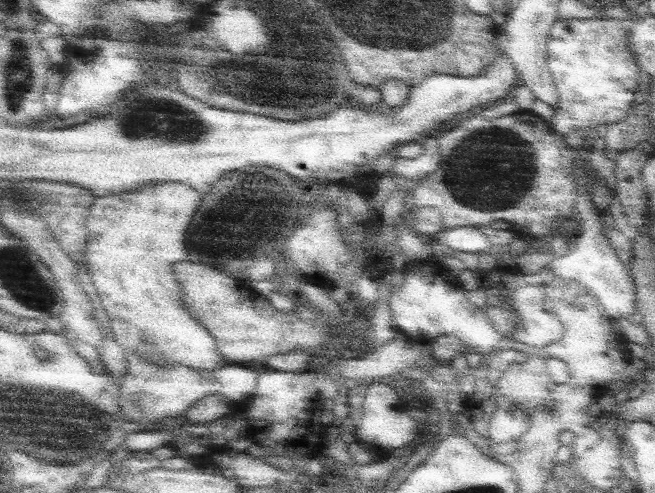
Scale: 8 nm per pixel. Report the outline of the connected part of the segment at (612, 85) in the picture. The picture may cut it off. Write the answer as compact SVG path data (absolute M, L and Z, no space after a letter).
M601 18L562 19L553 25L548 41L548 66L551 70L558 103L550 124L562 136L572 129L590 129L598 124L614 124L626 118L633 108L634 94L638 90L639 66L634 54L627 50L626 33L629 31L626 22Z

